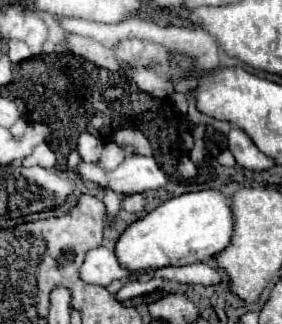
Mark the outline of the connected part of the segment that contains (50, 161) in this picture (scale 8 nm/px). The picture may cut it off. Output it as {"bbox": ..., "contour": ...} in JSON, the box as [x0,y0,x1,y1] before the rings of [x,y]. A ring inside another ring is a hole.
{"bbox":[22,144,56,168],"contour":[[[40,144],[34,148],[34,152],[22,162],[24,166],[42,166],[42,168],[54,168],[56,154],[50,150],[48,144]]]}

